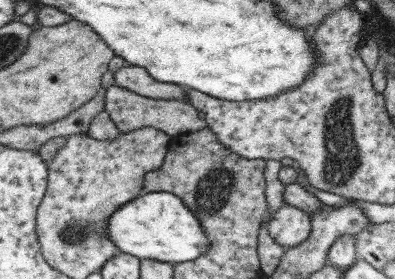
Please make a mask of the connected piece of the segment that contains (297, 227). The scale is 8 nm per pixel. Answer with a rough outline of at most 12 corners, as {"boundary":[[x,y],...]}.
{"boundary":[[282,204],[267,231],[283,248],[308,238],[309,215]]}

